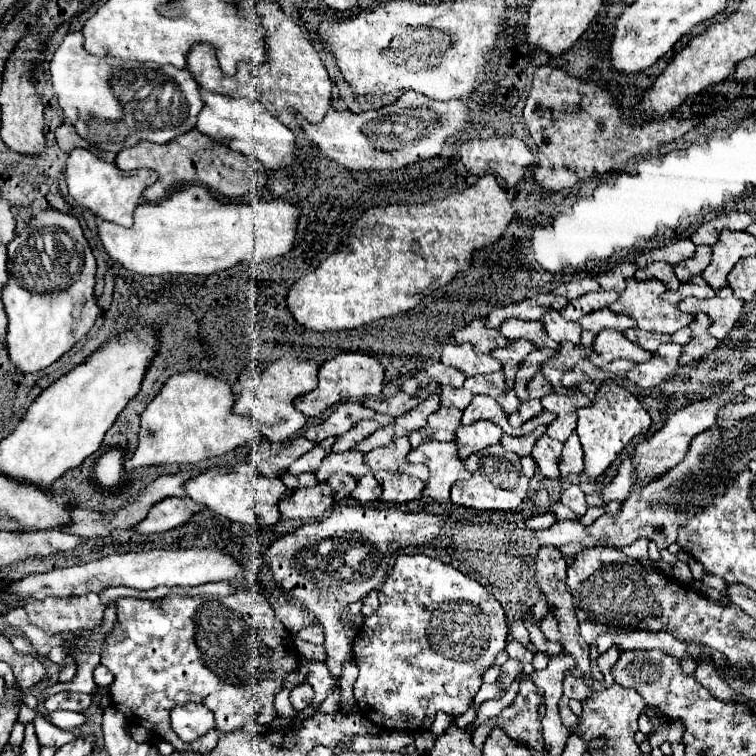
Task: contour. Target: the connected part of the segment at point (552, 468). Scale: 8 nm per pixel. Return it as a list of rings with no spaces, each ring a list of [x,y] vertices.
[[[543,435],[543,437],[539,437],[539,441],[535,443],[535,447],[531,451],[531,457],[535,459],[541,475],[545,475],[553,481],[557,481],[561,477],[561,473],[559,473],[561,449],[563,449],[561,441],[555,441],[549,435]]]

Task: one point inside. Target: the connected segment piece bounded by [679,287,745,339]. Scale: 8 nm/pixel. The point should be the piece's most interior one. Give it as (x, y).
(725, 308)

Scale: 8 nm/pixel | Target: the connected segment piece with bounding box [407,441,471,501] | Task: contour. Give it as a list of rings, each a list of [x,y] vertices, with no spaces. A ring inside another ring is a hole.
[[[427,441],[417,449],[411,449],[407,459],[411,463],[425,463],[431,471],[431,479],[425,483],[423,497],[435,501],[447,501],[449,489],[459,479],[471,479],[471,471],[463,467],[463,459],[457,455],[457,443]]]

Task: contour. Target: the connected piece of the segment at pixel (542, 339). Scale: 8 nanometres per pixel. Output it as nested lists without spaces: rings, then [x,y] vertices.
[[[507,319],[507,321],[499,327],[499,331],[501,331],[507,339],[529,339],[529,341],[535,343],[535,347],[539,347],[539,349],[559,349],[559,345],[547,337],[547,331],[545,331],[543,327],[545,327],[545,325],[543,325],[541,321]]]

